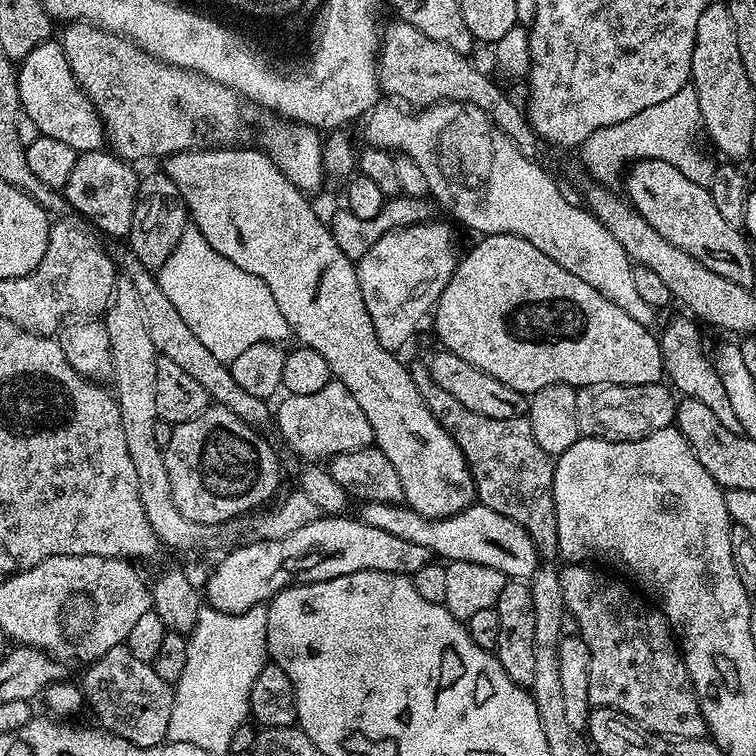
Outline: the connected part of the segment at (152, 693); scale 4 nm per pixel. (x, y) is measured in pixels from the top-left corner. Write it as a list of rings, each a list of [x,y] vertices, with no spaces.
[[[127,643],[106,650],[102,658],[83,669],[82,691],[87,711],[96,715],[95,723],[106,732],[112,732],[134,746],[149,748],[168,740],[170,710],[174,710],[174,688],[166,682],[151,664],[134,658]]]

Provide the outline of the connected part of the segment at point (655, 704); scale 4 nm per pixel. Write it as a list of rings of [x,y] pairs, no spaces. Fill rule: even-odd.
[[[568,562],[563,566],[565,568],[561,567],[559,574],[565,609],[574,614],[580,627],[579,635],[586,646],[590,646],[590,702],[593,708],[618,710],[647,732],[657,732],[660,736],[701,739],[706,732],[702,710],[668,619],[643,595],[604,572],[595,572],[587,563]]]

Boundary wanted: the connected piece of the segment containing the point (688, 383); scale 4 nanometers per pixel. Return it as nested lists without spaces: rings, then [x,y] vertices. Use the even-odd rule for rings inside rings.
[[[691,315],[676,316],[664,328],[664,333],[659,333],[660,353],[664,359],[664,376],[667,383],[681,397],[689,396],[698,402],[703,402],[708,409],[718,418],[718,422],[722,422],[722,426],[726,426],[726,430],[731,432],[742,433],[742,422],[738,422],[737,416],[734,414],[734,405],[730,402],[730,397],[726,394],[726,386],[722,386],[722,378],[718,378],[718,370],[714,367],[713,361],[704,353],[704,340],[700,337],[701,325],[697,323]]]

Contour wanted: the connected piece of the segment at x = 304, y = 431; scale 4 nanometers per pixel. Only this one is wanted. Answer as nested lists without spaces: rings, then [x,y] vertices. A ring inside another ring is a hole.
[[[338,382],[322,386],[322,390],[315,394],[285,395],[283,399],[284,401],[274,408],[274,428],[280,431],[280,436],[288,443],[289,450],[297,452],[304,462],[324,462],[343,452],[366,448],[373,443],[372,427],[366,414],[362,414],[362,406],[358,406],[354,394],[350,394],[350,390],[346,390],[346,386]]]

